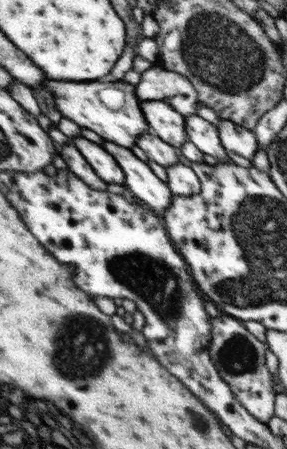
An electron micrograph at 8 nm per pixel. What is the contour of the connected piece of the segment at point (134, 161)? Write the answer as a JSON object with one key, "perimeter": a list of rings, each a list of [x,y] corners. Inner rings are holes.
{"perimeter":[[[106,140],[102,146],[113,153],[123,166],[127,174],[125,185],[133,192],[135,198],[150,206],[160,216],[164,216],[167,207],[174,200],[173,192],[167,183],[163,182],[130,148]]]}

